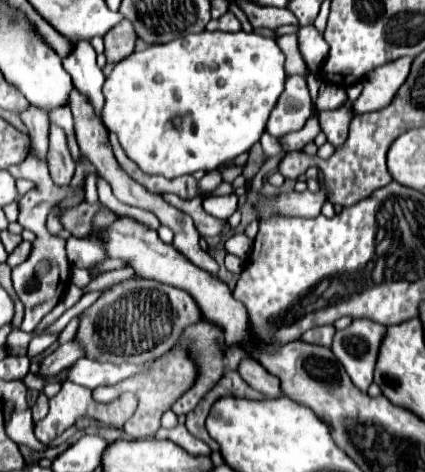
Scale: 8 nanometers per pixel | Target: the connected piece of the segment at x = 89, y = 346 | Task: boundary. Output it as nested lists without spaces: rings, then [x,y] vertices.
[[[132,277],[132,279],[120,281],[120,283],[112,285],[110,289],[106,289],[86,311],[82,311],[78,315],[78,319],[80,319],[80,325],[76,331],[76,341],[82,345],[84,357],[100,361],[100,363],[122,363],[126,359],[128,363],[140,365],[144,361],[152,361],[152,359],[158,359],[164,353],[168,353],[180,339],[182,331],[188,325],[198,323],[202,319],[202,315],[198,313],[198,305],[186,291],[180,291],[180,289],[164,285],[164,283]]]

